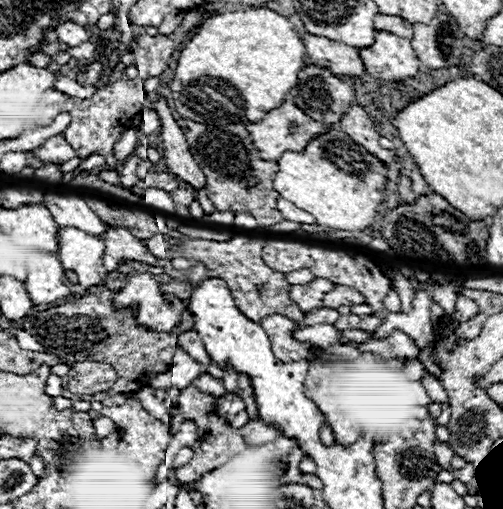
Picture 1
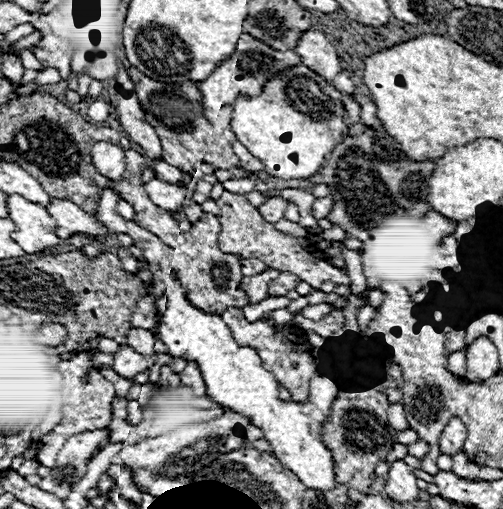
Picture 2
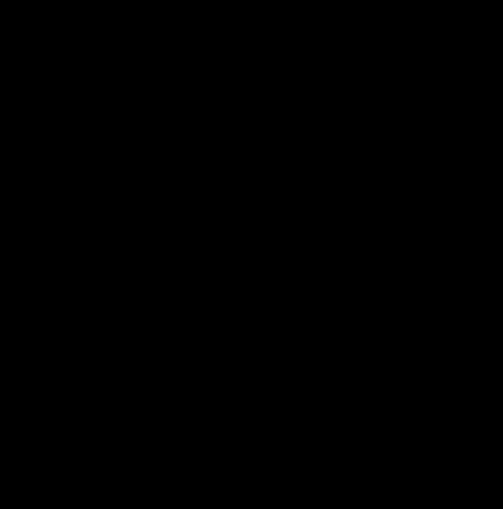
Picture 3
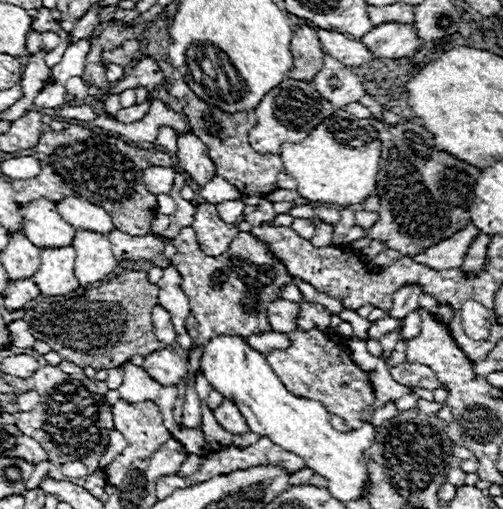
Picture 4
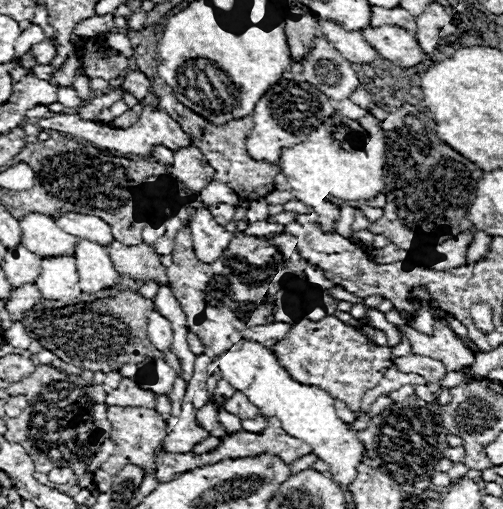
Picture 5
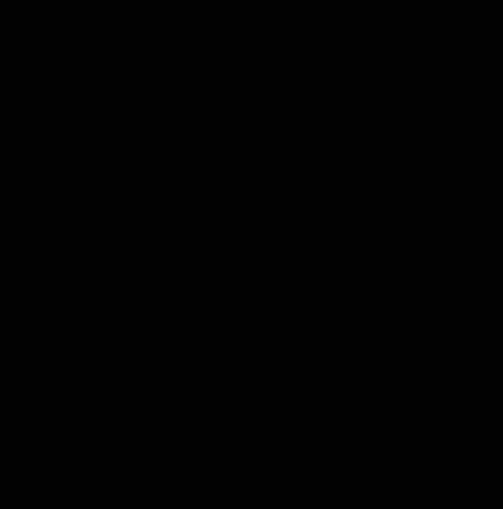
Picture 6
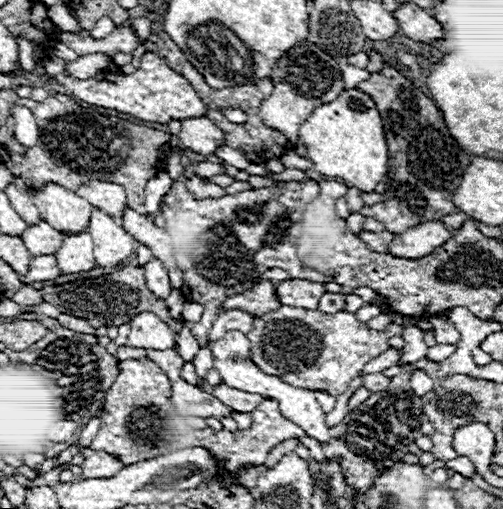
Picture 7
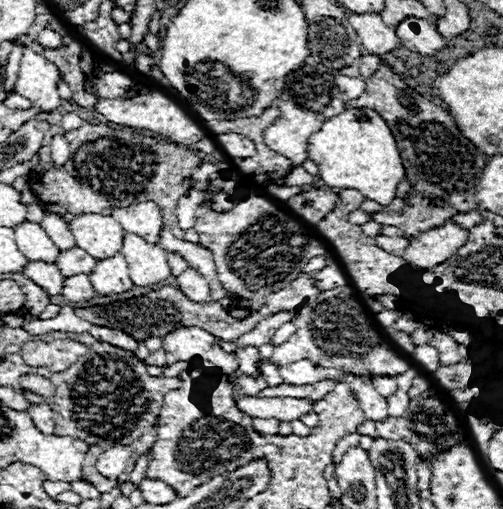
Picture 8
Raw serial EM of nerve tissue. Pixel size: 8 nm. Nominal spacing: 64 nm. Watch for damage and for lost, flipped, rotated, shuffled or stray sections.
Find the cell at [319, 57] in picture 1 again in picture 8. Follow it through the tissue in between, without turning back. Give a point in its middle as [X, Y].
[378, 39]

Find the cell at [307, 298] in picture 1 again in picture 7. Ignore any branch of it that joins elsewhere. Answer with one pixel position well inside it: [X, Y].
[262, 301]

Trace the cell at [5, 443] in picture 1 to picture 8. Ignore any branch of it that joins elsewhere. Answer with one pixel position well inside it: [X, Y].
[7, 437]

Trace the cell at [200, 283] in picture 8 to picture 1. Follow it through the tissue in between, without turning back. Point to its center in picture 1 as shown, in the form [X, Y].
[189, 340]

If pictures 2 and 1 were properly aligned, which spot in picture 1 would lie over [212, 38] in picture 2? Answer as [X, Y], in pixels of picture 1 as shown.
[269, 89]

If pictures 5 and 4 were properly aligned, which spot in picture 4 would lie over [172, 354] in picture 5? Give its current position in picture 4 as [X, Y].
[175, 340]

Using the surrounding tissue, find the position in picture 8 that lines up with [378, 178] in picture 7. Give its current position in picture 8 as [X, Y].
[390, 186]

